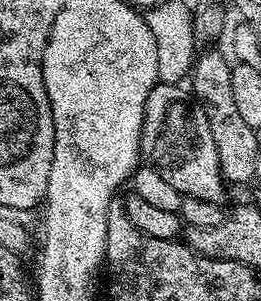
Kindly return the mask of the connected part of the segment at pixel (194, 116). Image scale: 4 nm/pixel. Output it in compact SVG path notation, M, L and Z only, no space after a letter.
M158 81L151 89L141 130L141 157L182 197L219 204L226 202L227 184L221 176L219 153L215 149L215 139L211 137L211 127L207 125L200 102L184 86Z

